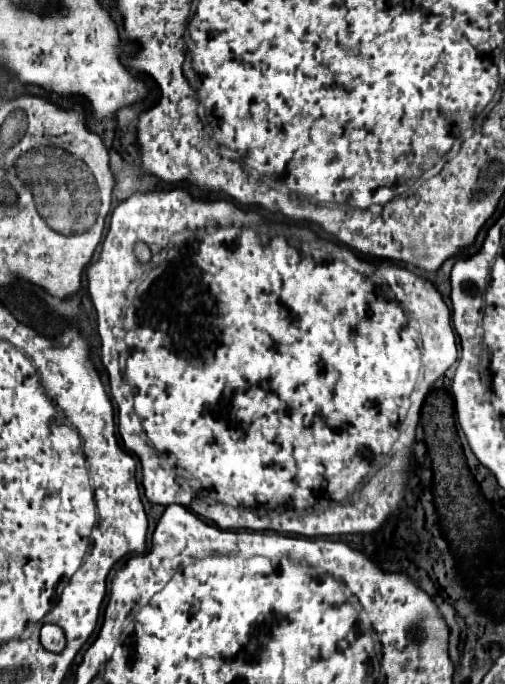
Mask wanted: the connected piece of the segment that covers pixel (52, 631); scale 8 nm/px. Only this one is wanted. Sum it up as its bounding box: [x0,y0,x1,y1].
[40,625,66,653]

